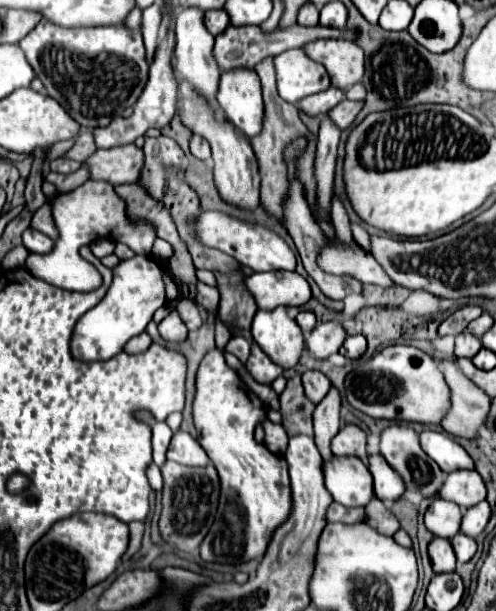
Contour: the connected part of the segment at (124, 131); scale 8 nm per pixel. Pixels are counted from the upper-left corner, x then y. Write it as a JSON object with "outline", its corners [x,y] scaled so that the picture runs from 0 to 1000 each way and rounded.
{"outline":[[[343,47],[343,51],[335,51],[331,64],[323,67],[323,74],[315,80],[310,100],[302,106],[302,129],[298,129],[294,149],[282,155],[282,162],[274,169],[270,188],[258,195],[230,195],[230,201],[222,201],[218,208],[202,208],[198,214],[190,214],[190,227],[194,227],[198,244],[222,244],[222,241],[270,234],[270,227],[286,224],[302,208],[327,211],[347,198],[347,191],[355,185],[355,165],[359,165],[359,129],[355,129],[355,119],[347,110],[351,74],[355,74],[355,64],[351,64],[351,51]]]}

